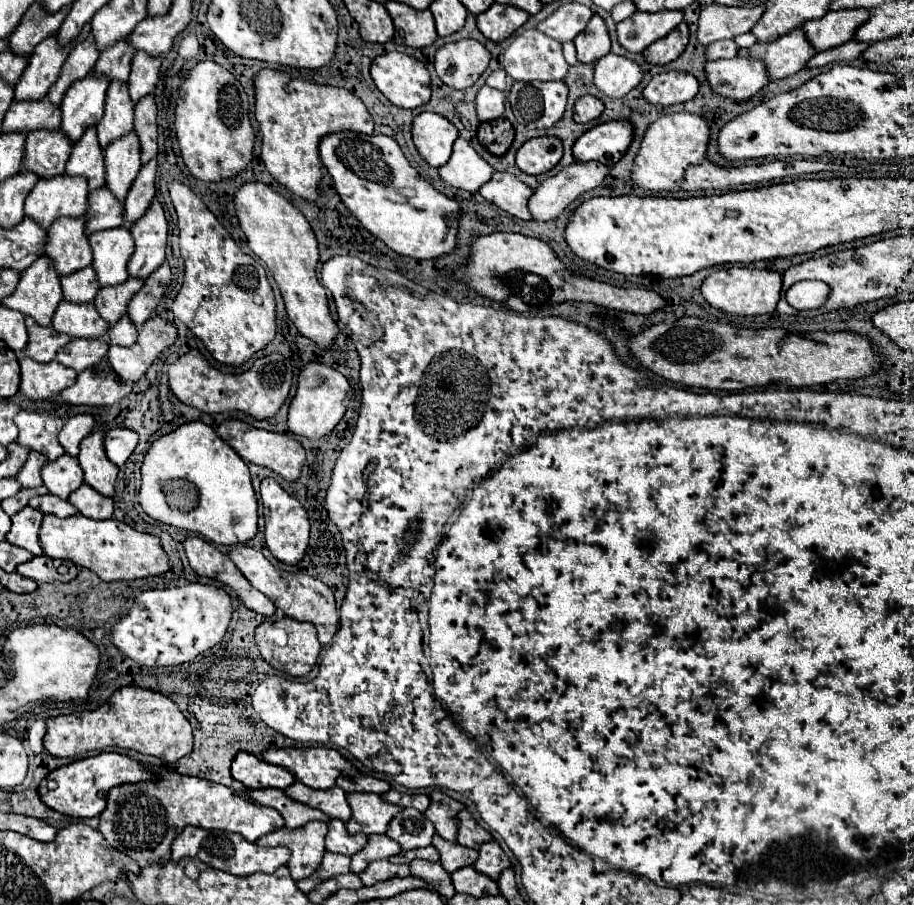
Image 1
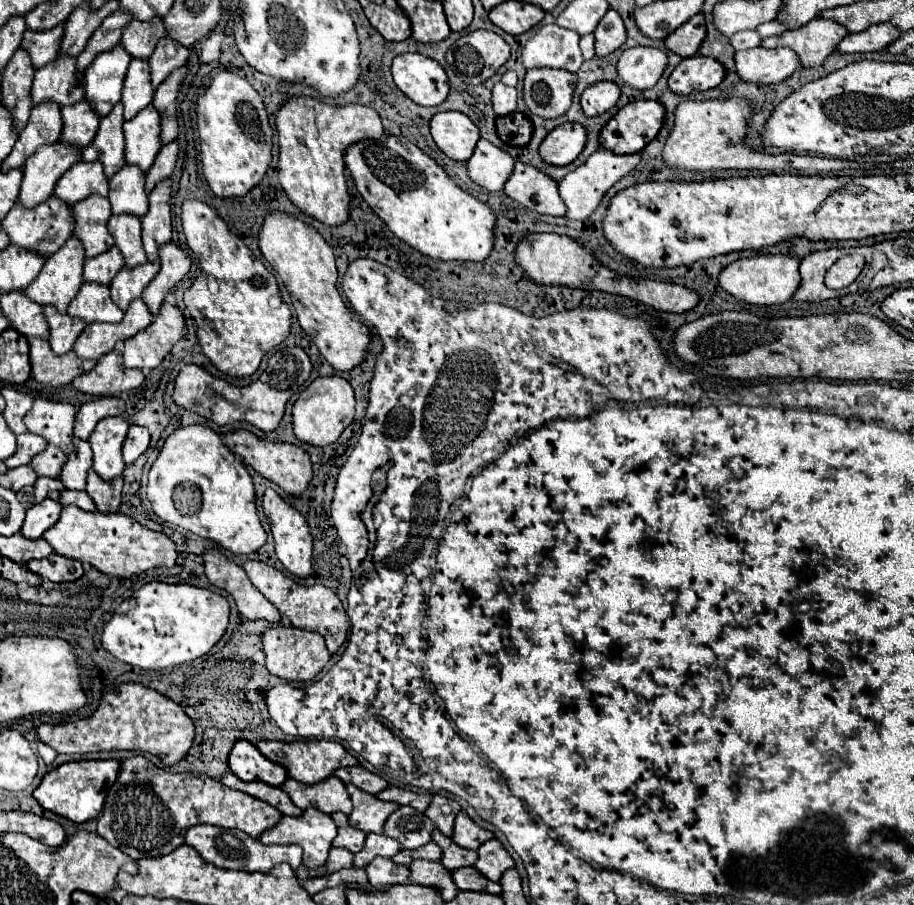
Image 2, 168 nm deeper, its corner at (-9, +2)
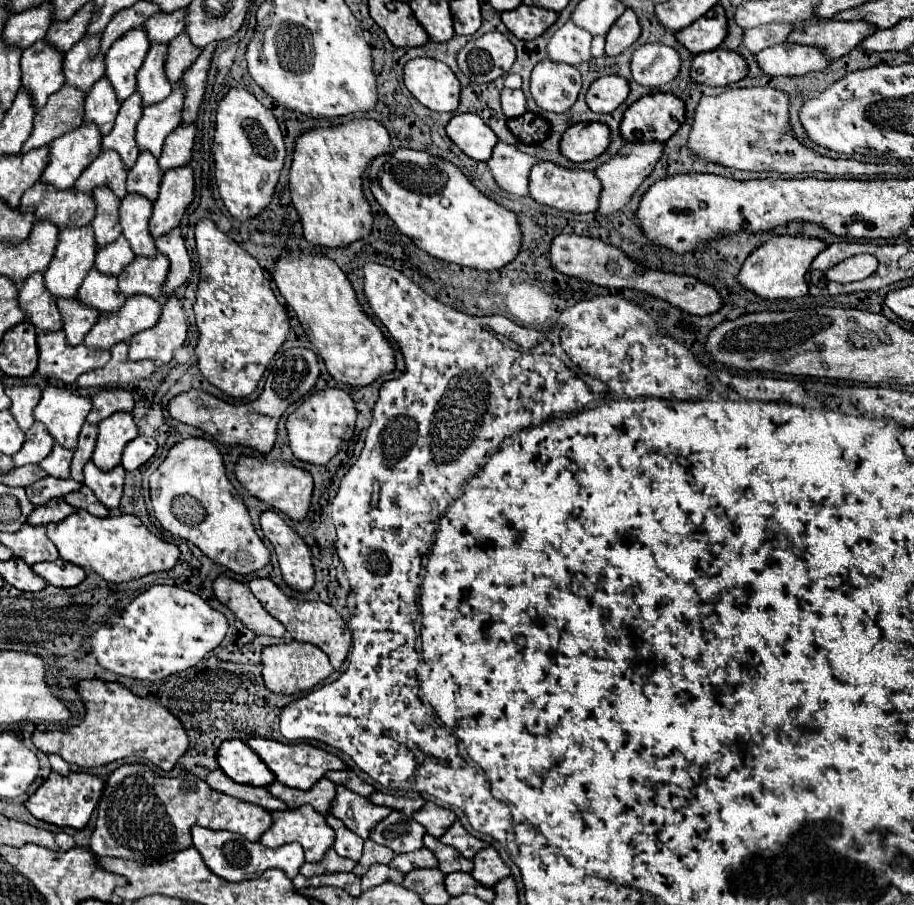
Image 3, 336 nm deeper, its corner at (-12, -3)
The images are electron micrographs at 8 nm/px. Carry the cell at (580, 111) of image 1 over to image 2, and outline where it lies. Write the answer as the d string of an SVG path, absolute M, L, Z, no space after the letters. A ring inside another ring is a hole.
M609 81L595 83L595 85L587 87L581 95L583 113L587 117L597 117L597 115L609 111L617 103L619 95L621 95L621 91L615 83L609 83Z

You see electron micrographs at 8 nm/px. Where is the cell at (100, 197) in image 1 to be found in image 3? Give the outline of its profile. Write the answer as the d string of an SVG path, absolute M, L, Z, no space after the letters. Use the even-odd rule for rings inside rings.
M140 154L134 168L128 174L128 192L136 192L146 196L148 200L156 200L160 182L162 182L162 168L152 154Z

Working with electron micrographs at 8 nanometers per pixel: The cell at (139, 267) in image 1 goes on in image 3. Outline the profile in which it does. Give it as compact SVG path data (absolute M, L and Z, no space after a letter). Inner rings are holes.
M180 166L178 170L168 170L162 178L160 194L154 202L154 212L150 218L150 232L154 238L164 236L174 226L180 224L184 212L194 200L194 170L192 166Z

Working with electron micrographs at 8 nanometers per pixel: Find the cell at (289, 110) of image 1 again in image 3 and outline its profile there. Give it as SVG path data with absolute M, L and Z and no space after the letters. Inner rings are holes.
M368 118L350 120L332 128L316 128L296 140L290 192L308 244L342 248L372 232L372 210L362 192L362 174L376 156L386 152L390 152L388 130Z

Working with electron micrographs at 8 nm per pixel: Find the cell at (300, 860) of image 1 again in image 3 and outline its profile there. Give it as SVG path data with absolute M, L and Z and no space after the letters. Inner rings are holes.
M306 804L292 810L272 812L272 826L262 834L260 842L268 848L300 842L306 862L320 862L324 852L334 844L334 830L326 824L324 814L318 814Z

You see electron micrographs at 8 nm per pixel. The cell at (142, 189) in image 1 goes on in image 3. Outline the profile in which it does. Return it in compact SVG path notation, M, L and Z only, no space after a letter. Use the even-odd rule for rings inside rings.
M180 124L164 142L162 156L160 156L160 168L170 170L178 168L190 162L192 148L196 138L196 126L194 124Z

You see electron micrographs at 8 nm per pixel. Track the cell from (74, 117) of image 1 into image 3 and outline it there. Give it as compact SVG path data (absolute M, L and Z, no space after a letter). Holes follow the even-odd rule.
M138 26L138 30L130 30L126 38L118 38L118 42L110 46L106 54L106 76L110 78L120 102L136 92L136 72L140 70L148 48L150 40L142 26Z

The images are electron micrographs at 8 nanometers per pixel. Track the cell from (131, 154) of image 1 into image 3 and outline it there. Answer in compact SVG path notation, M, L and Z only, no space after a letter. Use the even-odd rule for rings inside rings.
M178 82L166 100L144 108L144 114L136 126L136 144L140 150L148 150L156 158L160 158L166 136L182 122L182 104L184 86L182 82Z

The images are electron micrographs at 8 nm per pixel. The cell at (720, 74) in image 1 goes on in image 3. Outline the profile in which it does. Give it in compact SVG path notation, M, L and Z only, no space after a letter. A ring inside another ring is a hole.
M782 42L756 54L760 68L770 76L802 76L814 70L824 70L830 60L818 46L802 46Z

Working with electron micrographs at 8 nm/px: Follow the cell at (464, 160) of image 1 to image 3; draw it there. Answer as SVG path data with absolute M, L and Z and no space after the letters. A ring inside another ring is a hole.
M498 142L492 158L488 160L488 166L498 186L516 196L528 194L528 178L534 164L538 164L538 158L524 154L516 146L504 142Z

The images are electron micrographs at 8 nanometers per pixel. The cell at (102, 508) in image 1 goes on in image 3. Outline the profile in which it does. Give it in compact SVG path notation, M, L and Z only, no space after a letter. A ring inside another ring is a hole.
M88 462L84 466L84 484L96 494L96 498L106 506L106 508L116 508L122 498L122 486L124 486L124 468L116 466L108 472L100 470L94 466L94 462Z

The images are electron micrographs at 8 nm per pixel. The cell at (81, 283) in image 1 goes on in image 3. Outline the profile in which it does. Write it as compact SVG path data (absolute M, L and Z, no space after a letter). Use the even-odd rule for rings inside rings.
M118 236L112 244L104 246L98 250L96 254L96 268L104 274L112 274L112 276L118 276L126 264L130 264L130 260L134 258L136 254L130 250L130 244L126 242L126 238Z

